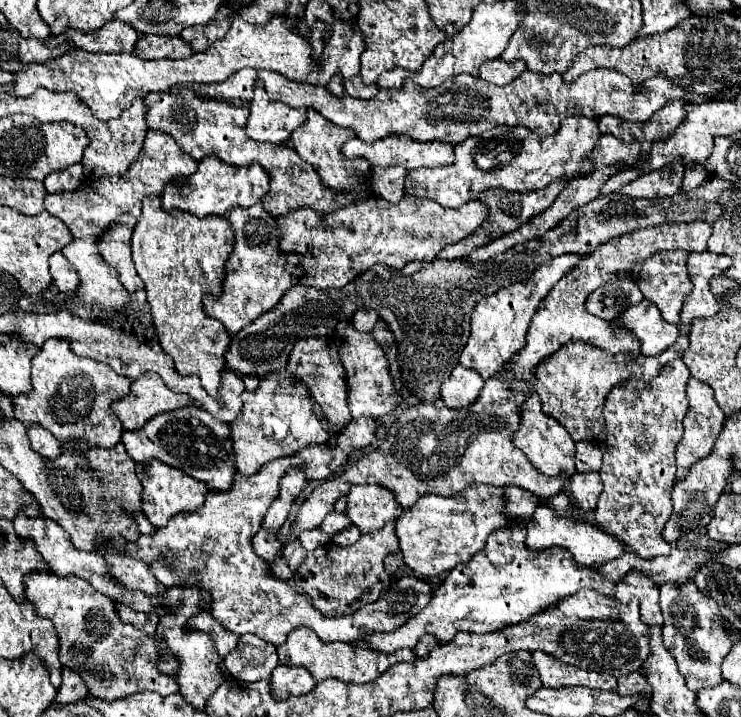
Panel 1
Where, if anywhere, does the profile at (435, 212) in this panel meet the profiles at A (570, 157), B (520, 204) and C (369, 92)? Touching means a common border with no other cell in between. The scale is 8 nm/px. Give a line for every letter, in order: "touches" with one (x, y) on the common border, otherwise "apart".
A: touches (438, 202)
B: touches (484, 221)
C: apart

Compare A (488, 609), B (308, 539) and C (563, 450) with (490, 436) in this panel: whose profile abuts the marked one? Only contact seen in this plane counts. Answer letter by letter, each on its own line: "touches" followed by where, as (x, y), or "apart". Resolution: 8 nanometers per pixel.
A: touches (530, 491)
B: touches (307, 530)
C: touches (524, 451)

